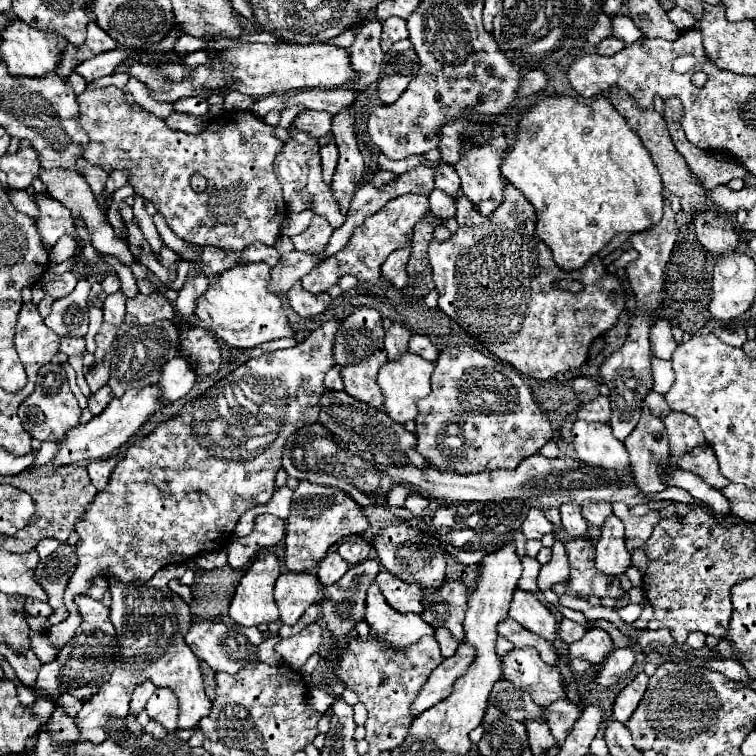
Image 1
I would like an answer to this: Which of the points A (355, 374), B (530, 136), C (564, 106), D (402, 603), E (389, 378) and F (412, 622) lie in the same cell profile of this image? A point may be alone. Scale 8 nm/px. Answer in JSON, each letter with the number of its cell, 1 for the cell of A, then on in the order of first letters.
{"A":1,"B":2,"C":2,"D":3,"E":4,"F":5}

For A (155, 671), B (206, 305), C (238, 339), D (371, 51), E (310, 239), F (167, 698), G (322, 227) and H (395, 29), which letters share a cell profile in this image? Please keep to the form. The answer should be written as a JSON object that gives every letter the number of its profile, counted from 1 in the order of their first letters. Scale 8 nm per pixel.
{"A":1,"B":2,"C":2,"D":3,"E":4,"F":5,"G":4,"H":6}

